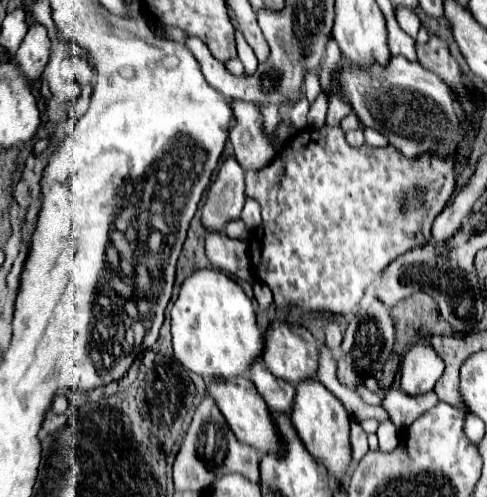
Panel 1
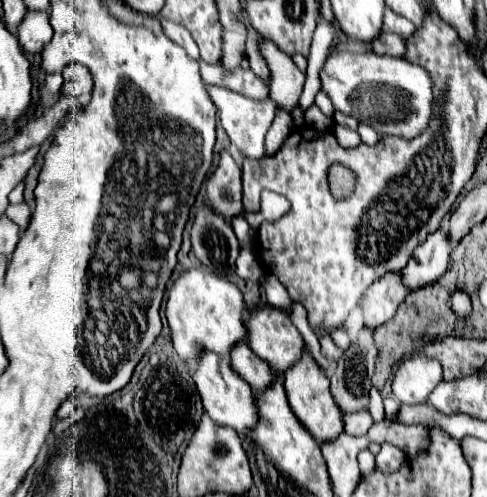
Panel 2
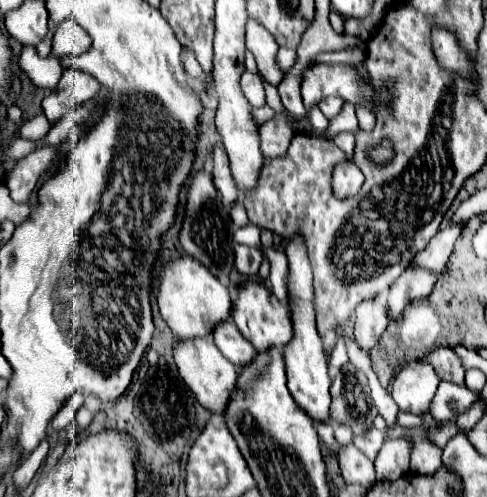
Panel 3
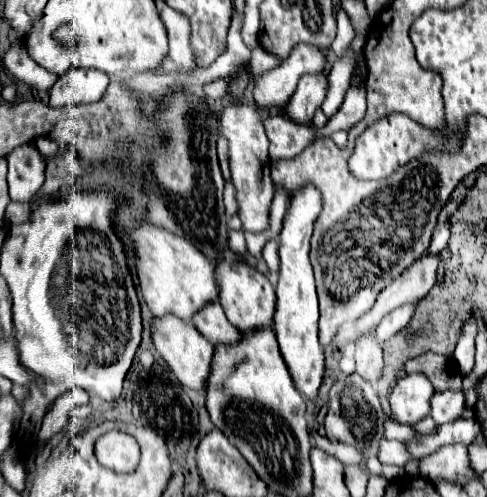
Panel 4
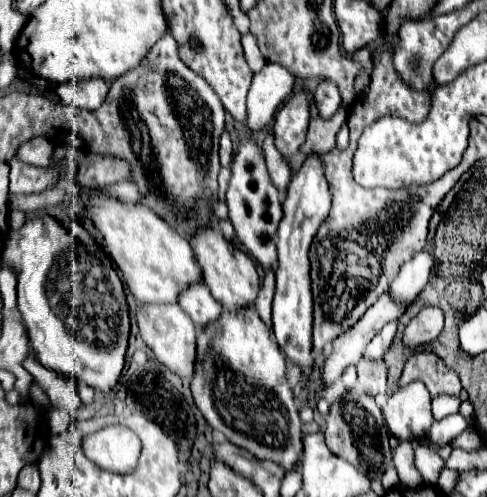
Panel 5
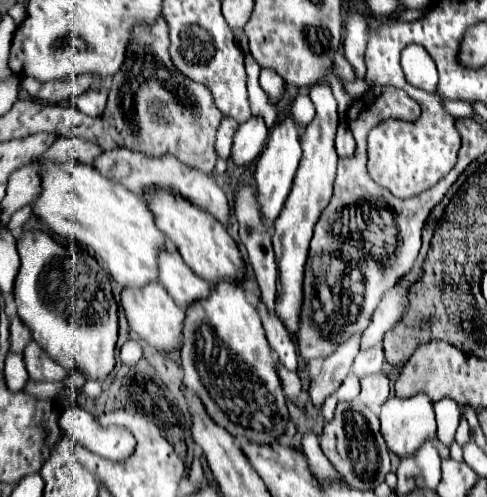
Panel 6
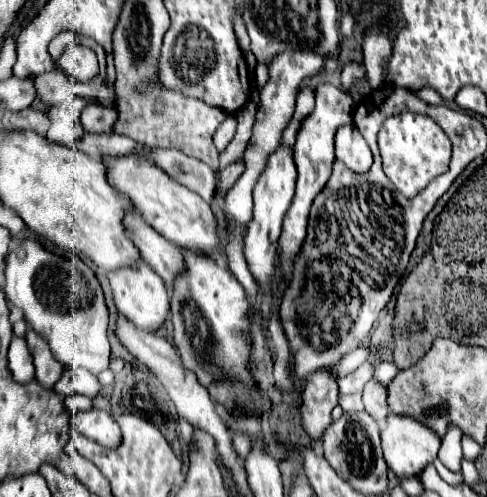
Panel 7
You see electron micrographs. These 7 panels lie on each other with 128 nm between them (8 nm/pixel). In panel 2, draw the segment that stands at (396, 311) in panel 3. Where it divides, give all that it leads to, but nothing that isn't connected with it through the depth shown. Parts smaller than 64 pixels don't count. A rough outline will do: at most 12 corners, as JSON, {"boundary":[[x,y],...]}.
{"boundary":[[444,230],[430,234],[402,268],[408,292],[438,280],[450,264]]}

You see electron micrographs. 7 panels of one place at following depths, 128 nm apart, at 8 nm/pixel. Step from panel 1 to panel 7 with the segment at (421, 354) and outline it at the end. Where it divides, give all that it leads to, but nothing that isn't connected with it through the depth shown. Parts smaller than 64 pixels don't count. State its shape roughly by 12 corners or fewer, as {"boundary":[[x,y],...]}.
{"boundary":[[408,416],[382,430],[388,468],[412,478],[438,458],[440,438]]}

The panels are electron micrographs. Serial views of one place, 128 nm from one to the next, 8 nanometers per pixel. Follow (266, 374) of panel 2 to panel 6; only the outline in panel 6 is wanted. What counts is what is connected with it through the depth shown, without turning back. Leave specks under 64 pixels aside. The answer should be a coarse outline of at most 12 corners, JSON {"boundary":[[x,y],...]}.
{"boundary":[[176,250],[160,252],[160,284],[180,308],[210,284]]}

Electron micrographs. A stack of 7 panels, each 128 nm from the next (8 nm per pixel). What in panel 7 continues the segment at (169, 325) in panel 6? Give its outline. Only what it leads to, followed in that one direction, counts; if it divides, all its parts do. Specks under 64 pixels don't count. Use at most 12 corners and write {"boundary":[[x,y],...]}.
{"boundary":[[140,260],[110,272],[116,308],[136,328],[156,332],[170,296]]}

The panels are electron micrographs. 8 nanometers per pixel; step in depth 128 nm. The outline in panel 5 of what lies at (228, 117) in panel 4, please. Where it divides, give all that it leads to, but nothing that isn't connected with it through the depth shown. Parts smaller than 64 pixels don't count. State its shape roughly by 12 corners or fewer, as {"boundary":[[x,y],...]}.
{"boundary":[[246,136],[226,192],[236,238],[274,270],[282,218],[264,154]]}

